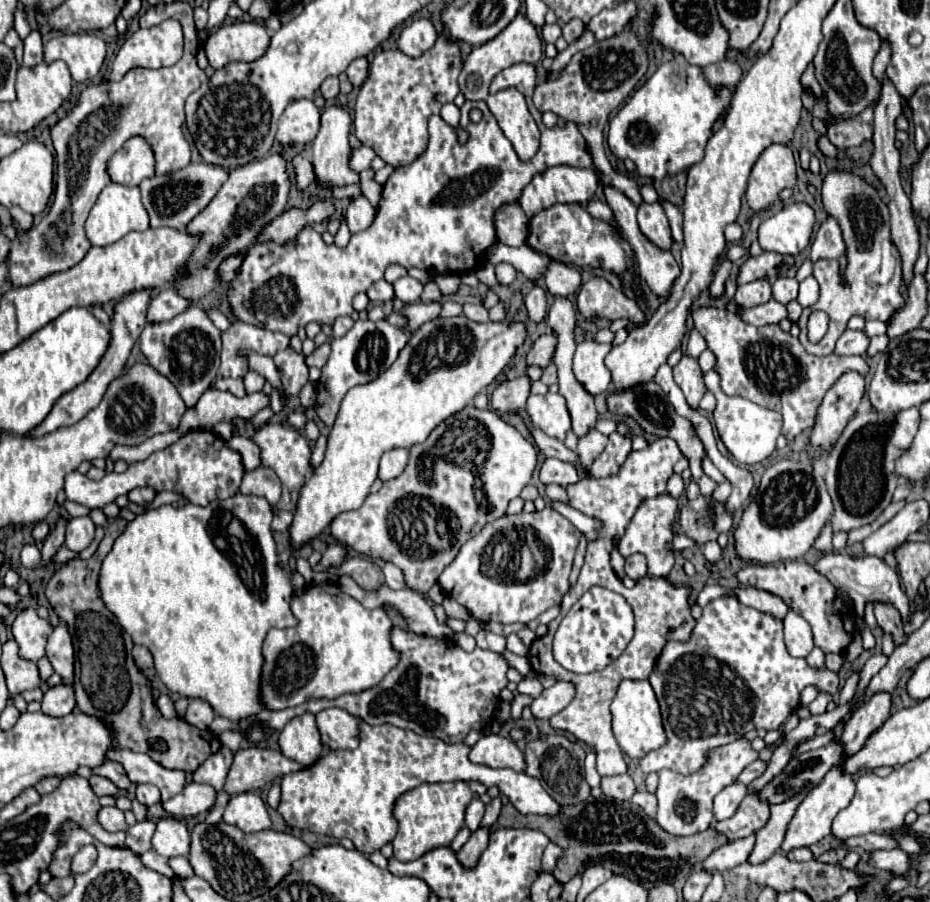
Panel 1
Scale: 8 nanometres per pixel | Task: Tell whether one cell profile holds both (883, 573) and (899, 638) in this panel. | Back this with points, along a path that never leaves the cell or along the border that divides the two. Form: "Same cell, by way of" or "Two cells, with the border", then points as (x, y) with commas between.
Two cells, with the border (874, 603), (877, 601), (892, 603), (899, 610), (899, 615), (902, 615), (902, 620), (905, 623)

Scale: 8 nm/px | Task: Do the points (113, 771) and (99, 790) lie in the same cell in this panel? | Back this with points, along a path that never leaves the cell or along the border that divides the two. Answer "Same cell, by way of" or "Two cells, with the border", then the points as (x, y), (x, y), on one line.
Two cells, with the border (93, 775), (108, 778), (108, 780), (111, 780), (119, 788), (119, 791), (121, 793)

